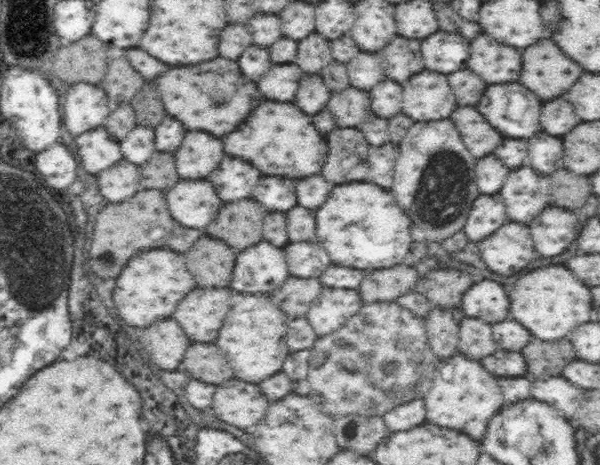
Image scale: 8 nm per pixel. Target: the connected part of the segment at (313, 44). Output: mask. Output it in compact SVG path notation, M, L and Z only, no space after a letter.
M309 35L299 41L299 55L297 55L297 65L303 71L319 71L325 63L331 59L331 45L325 37L321 35Z

